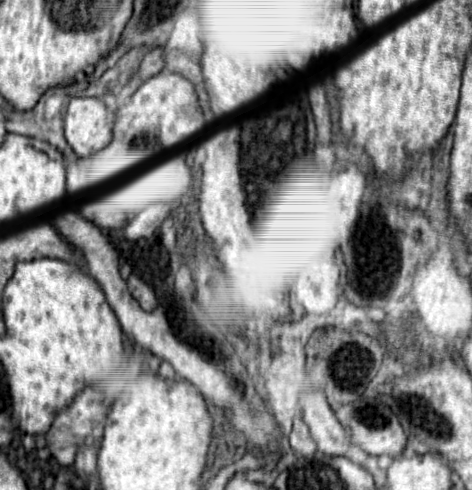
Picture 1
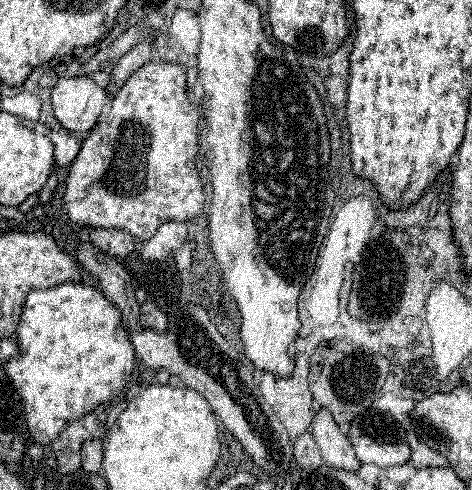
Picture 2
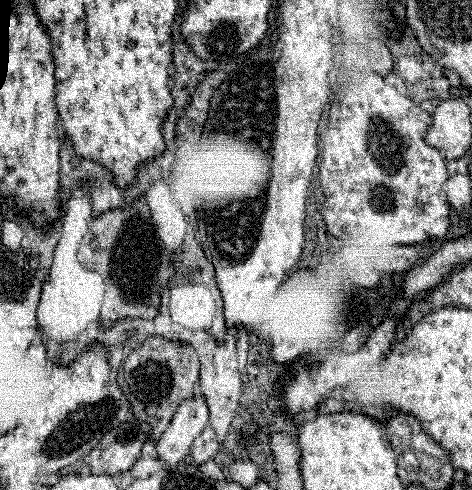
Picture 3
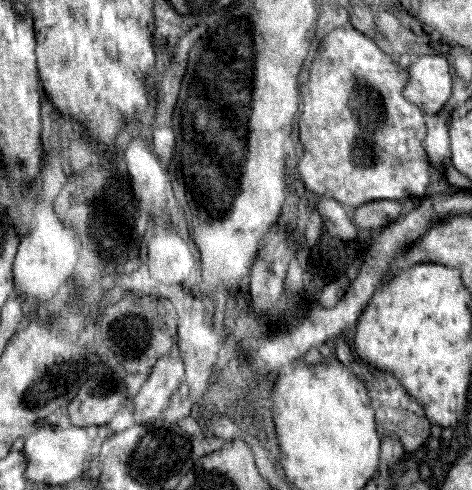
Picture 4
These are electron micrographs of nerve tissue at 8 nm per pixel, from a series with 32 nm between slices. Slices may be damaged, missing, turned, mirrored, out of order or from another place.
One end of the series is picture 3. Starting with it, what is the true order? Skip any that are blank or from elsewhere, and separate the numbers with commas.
3, 4, 1, 2

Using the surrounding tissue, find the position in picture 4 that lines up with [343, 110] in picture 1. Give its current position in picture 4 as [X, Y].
[146, 95]

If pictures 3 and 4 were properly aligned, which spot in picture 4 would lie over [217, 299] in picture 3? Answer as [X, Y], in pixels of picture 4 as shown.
[195, 253]

